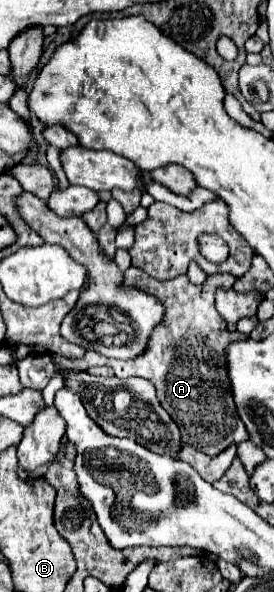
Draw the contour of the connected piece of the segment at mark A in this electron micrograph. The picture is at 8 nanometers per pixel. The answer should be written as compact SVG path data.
M129 266L129 270L125 272L125 280L127 280L127 286L135 286L145 290L147 294L157 296L167 308L163 322L153 330L149 338L149 346L145 354L133 360L113 360L97 352L85 352L85 356L75 360L53 354L51 356L53 364L57 364L63 374L81 372L91 366L111 366L115 370L115 376L147 378L155 386L161 406L169 410L169 416L179 426L181 442L209 456L217 456L231 444L239 444L247 440L247 430L241 418L237 418L237 410L235 410L235 402L229 390L229 378L225 370L225 346L229 346L229 342L235 342L247 336L227 332L227 322L215 310L215 290L217 288L229 290L237 278L229 274L213 274L207 278L203 286L195 286L189 282L187 276L179 276L163 282L163 280L151 278L143 270Z

